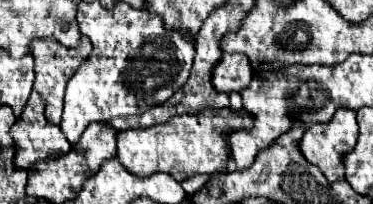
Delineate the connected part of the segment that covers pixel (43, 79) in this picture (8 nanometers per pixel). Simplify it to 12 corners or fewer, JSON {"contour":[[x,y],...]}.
{"contour":[[55,39],[31,41],[33,89],[45,117],[61,121],[65,85],[87,61],[92,44],[75,48]]}

